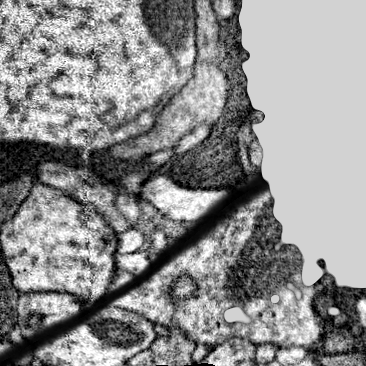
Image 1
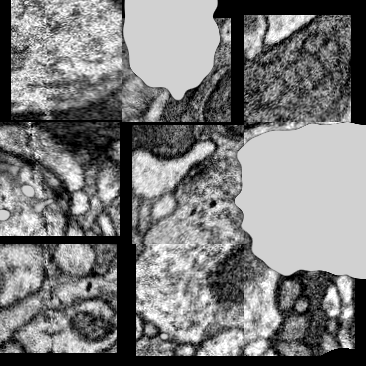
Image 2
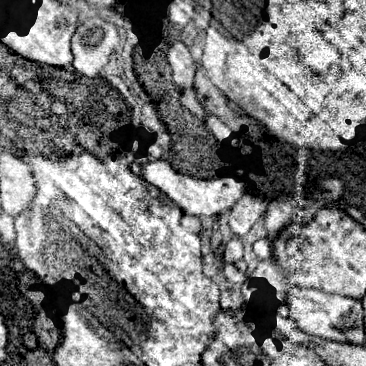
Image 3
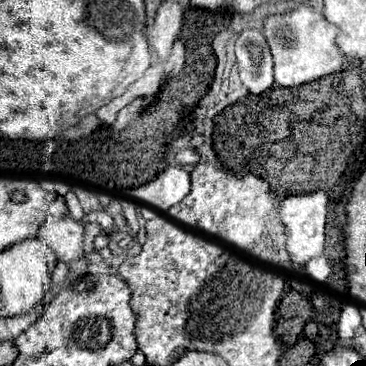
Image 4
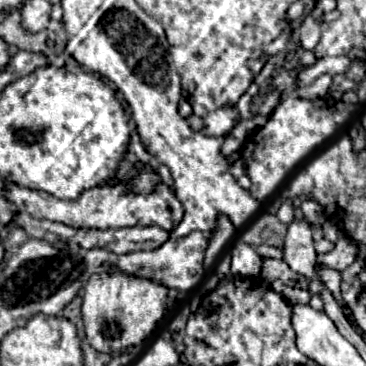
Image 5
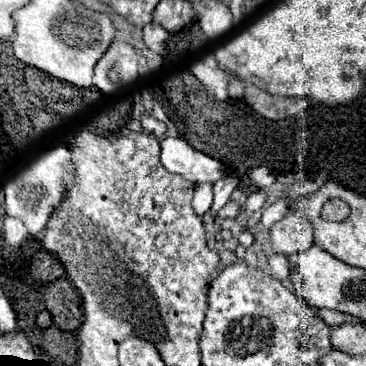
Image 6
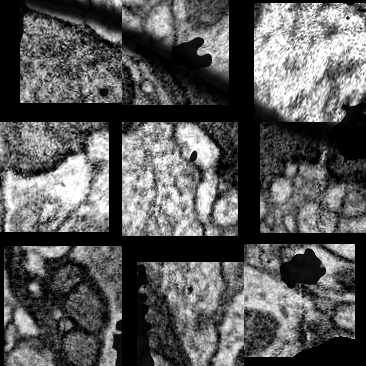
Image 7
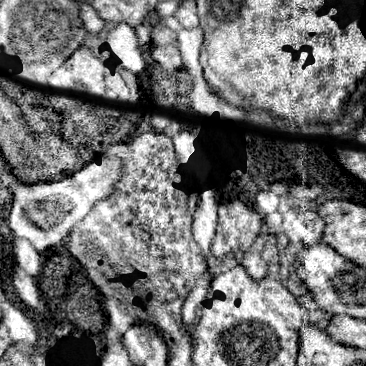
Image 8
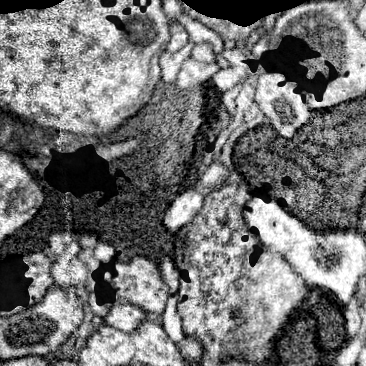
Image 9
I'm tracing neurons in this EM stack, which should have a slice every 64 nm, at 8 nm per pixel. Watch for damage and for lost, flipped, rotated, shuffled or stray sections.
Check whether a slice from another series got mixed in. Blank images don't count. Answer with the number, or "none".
5

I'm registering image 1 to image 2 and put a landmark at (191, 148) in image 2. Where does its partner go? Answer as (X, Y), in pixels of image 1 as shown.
(234, 179)

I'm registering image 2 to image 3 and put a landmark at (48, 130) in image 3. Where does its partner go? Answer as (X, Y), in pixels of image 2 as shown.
(280, 115)

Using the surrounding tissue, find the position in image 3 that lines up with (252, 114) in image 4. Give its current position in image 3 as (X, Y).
(94, 98)

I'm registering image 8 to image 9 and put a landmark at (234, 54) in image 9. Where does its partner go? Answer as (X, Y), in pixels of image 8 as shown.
(128, 38)

